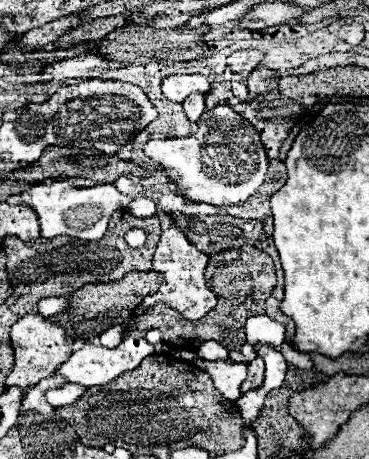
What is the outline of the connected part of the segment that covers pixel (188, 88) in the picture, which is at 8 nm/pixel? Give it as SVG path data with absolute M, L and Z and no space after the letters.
M175 74L175 76L167 76L163 80L163 94L171 102L181 104L193 92L209 94L211 92L211 82L201 74L183 74L183 76Z

